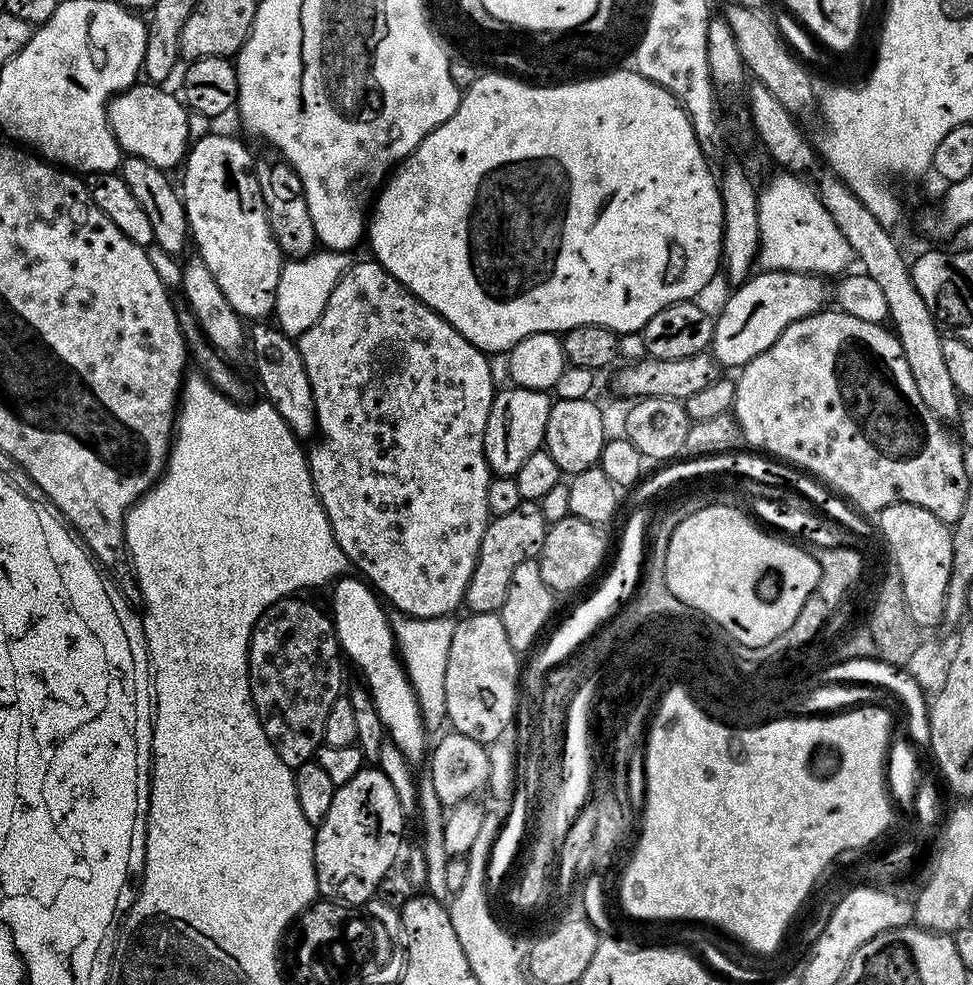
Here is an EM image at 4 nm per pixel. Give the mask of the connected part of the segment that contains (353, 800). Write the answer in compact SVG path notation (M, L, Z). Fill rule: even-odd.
M366 766L350 778L350 782L339 785L333 794L333 802L323 821L315 829L314 870L316 890L321 897L337 900L340 904L364 906L380 891L380 883L388 876L396 855L400 852L400 835L404 832L404 804L392 785L392 780L380 766Z

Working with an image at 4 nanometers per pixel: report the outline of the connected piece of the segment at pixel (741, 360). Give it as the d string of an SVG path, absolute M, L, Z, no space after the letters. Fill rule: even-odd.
M760 270L743 284L733 287L720 313L715 313L712 326L710 353L720 368L743 368L758 358L762 350L770 350L786 326L821 311L825 307L824 299L827 296L829 299L830 288L820 280L823 279L819 275L806 272Z

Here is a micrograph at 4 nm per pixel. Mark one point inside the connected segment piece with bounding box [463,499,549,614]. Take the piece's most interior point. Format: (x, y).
(512, 538)

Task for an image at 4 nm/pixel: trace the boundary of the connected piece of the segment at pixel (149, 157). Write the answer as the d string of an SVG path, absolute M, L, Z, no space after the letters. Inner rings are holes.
M137 82L125 92L116 92L108 101L108 125L124 156L143 158L150 166L165 170L179 169L190 147L189 109L179 95L151 82ZM144 83L144 84L143 84Z

